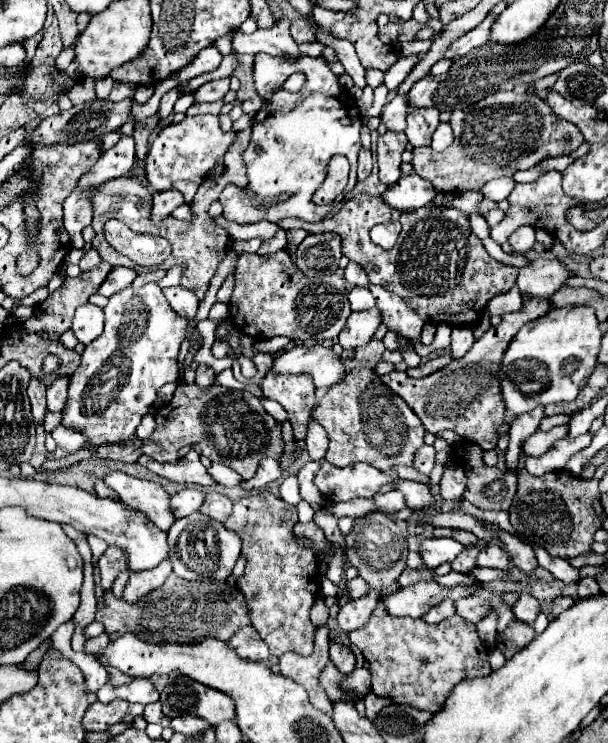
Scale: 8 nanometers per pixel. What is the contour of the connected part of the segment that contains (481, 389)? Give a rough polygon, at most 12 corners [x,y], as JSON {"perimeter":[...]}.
{"perimeter":[[524,297],[462,359],[380,379],[426,431],[494,449],[506,415],[496,379],[522,325],[550,311]]}

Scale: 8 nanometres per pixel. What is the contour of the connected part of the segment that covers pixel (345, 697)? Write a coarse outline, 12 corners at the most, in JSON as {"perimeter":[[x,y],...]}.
{"perimeter":[[328,661],[320,683],[330,701],[354,703],[356,697],[342,693],[340,683],[346,675],[340,675]]}

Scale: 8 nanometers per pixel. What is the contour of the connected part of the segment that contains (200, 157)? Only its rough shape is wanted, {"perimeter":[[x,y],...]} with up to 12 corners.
{"perimeter":[[218,115],[162,127],[144,161],[148,187],[202,183],[236,131]]}

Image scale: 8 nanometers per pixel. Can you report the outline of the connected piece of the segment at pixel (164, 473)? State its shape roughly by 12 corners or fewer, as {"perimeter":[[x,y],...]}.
{"perimeter":[[196,451],[178,463],[138,459],[156,475],[176,483],[214,485]]}

